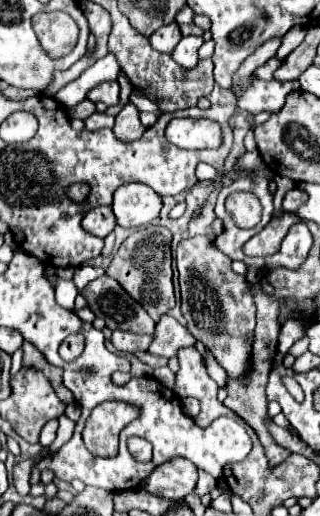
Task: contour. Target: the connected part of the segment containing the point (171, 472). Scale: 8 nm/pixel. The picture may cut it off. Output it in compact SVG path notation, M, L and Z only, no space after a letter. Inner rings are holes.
M174 457L172 461L160 465L144 481L144 489L158 497L178 499L194 491L196 479L198 479L198 469L190 461L182 457Z

